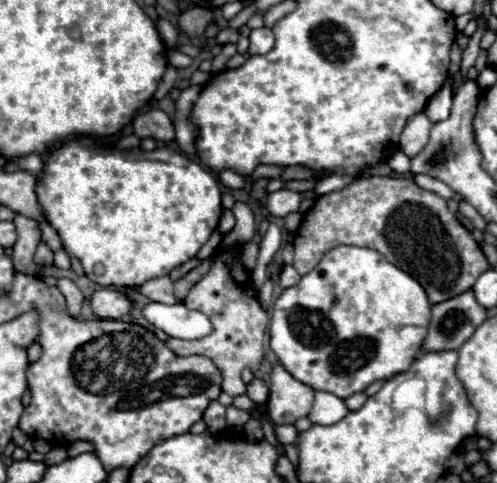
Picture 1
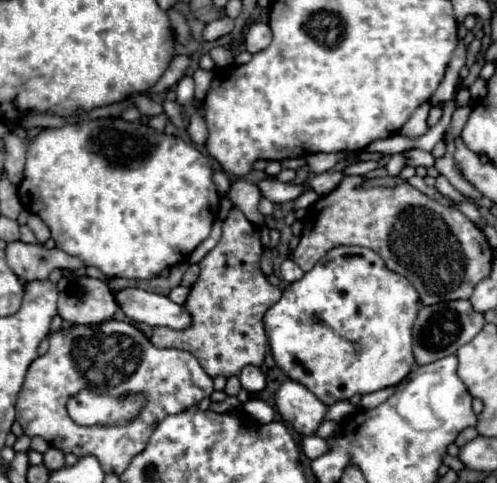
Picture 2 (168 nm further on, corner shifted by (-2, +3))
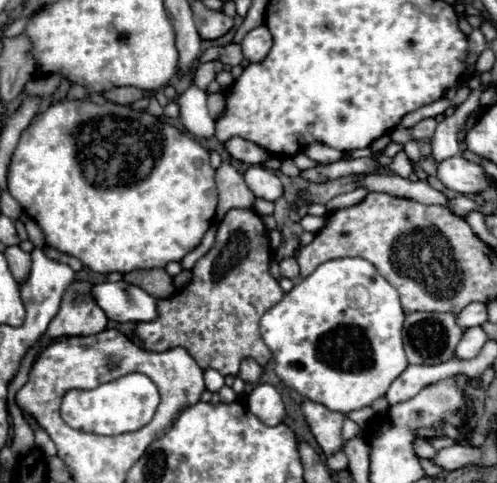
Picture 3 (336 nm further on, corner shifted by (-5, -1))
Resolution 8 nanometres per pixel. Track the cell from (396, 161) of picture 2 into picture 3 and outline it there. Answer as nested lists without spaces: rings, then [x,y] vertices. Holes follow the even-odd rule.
[[[358,187],[349,193],[336,196],[328,202],[326,208],[328,212],[334,212],[340,208],[353,206],[354,204],[362,201],[368,193],[369,191],[366,188]]]

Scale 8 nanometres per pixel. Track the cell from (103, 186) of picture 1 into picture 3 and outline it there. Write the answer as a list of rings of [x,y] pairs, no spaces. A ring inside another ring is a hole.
[[[62,100],[50,106],[44,114],[36,116],[32,124],[22,132],[20,142],[12,154],[10,170],[8,170],[8,192],[20,202],[24,212],[42,228],[48,246],[78,258],[86,268],[100,274],[110,274],[110,272],[128,274],[134,270],[164,268],[168,262],[180,262],[188,252],[192,252],[200,244],[202,236],[212,226],[216,216],[216,204],[218,204],[218,192],[214,184],[214,170],[210,166],[210,154],[200,142],[194,140],[192,134],[180,132],[178,128],[162,122],[160,118],[150,116],[148,112],[134,112],[130,106],[122,106],[116,102],[98,106],[94,102],[84,102],[84,100]]]

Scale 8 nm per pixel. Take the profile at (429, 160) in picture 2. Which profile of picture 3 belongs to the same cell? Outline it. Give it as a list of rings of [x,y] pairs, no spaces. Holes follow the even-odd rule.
[[[404,150],[398,152],[398,154],[394,156],[394,160],[392,160],[386,168],[390,168],[394,174],[398,174],[398,176],[402,176],[402,178],[408,178],[408,176],[412,174],[412,162],[410,162],[410,158],[406,156]]]

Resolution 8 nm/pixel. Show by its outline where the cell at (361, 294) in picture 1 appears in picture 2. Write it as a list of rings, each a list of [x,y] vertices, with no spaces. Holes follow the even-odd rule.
[[[337,246],[329,250],[305,276],[289,284],[279,302],[265,312],[265,332],[275,364],[295,382],[311,390],[323,404],[349,400],[355,394],[377,392],[399,384],[415,366],[411,350],[411,326],[419,312],[417,290],[399,274],[387,270],[373,250],[361,246]]]

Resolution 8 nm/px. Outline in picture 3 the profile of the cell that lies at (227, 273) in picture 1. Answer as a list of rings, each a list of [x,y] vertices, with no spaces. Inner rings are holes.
[[[232,208],[218,226],[216,242],[206,256],[202,256],[192,268],[192,282],[176,292],[172,298],[158,302],[158,322],[140,322],[136,326],[138,338],[144,342],[146,350],[164,352],[176,346],[182,346],[190,352],[190,356],[198,362],[202,370],[218,370],[222,376],[236,376],[240,370],[240,362],[246,358],[254,358],[260,366],[272,358],[272,352],[264,344],[260,336],[258,322],[274,304],[278,304],[284,296],[280,284],[268,270],[270,264],[270,240],[268,230],[262,224],[260,216],[252,210]]]

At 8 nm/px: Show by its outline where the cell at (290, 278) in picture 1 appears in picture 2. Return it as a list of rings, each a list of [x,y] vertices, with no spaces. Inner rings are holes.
[[[287,258],[283,264],[281,264],[281,278],[285,280],[285,282],[295,282],[295,280],[299,280],[303,276],[303,270],[291,260],[291,258]]]

